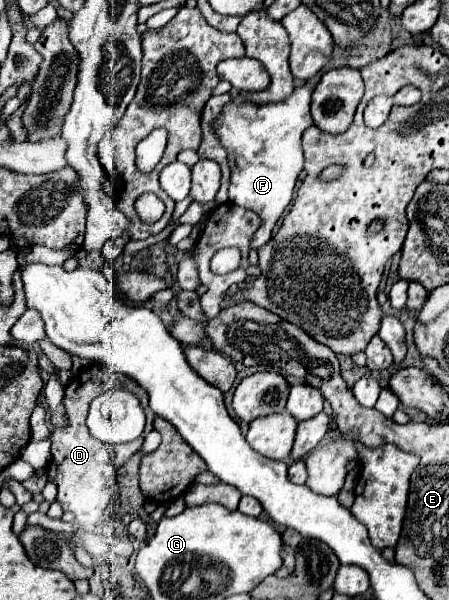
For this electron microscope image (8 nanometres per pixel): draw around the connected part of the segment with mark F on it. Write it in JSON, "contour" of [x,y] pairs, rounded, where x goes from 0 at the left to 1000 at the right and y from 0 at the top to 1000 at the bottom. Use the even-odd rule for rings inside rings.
{"contour":[[[682,137],[682,140],[664,143],[650,153],[650,160],[641,160],[628,170],[610,170],[610,173],[557,170],[535,153],[526,163],[512,163],[503,170],[503,177],[494,180],[490,193],[468,203],[472,220],[481,223],[481,230],[490,233],[490,240],[508,253],[508,273],[512,273],[512,283],[517,283],[512,337],[521,337],[521,340],[530,340],[530,343],[539,343],[548,350],[570,353],[579,360],[579,367],[584,367],[584,380],[575,380],[575,387],[566,387],[566,393],[557,400],[557,413],[566,413],[566,417],[601,400],[610,373],[619,370],[633,347],[650,333],[655,307],[659,307],[659,297],[673,287],[673,273],[677,273],[668,230],[673,230],[673,220],[695,210],[695,193],[690,193],[690,160],[695,160],[695,153],[699,153],[699,143],[690,137]]]}

